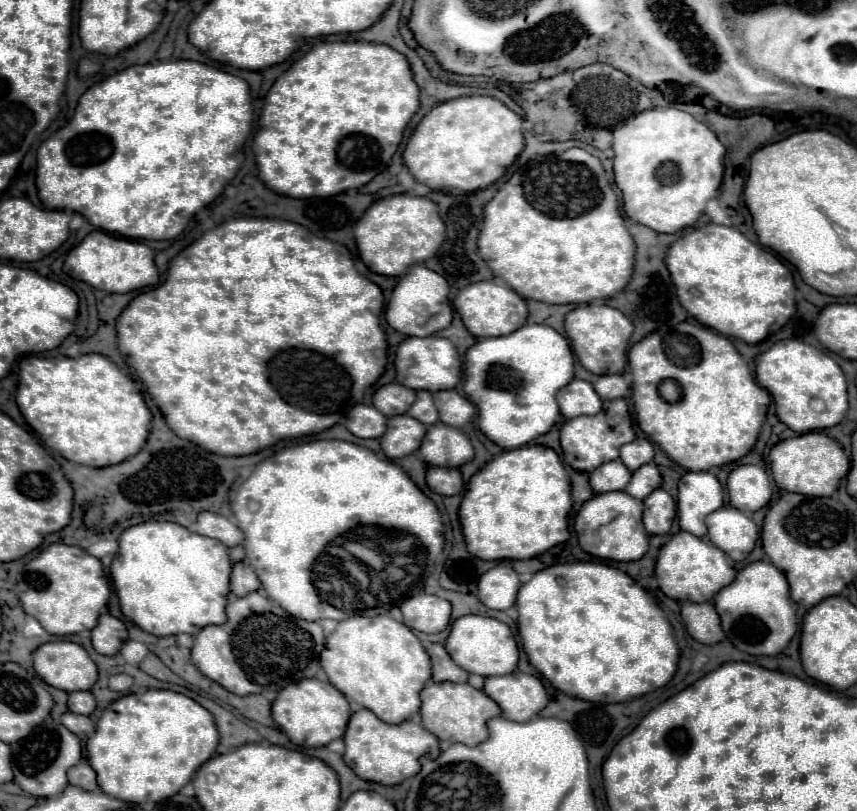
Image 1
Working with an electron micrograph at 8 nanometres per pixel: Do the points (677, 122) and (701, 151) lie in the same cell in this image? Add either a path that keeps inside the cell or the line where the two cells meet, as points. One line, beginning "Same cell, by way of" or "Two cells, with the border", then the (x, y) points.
Same cell, by way of (685, 128)

